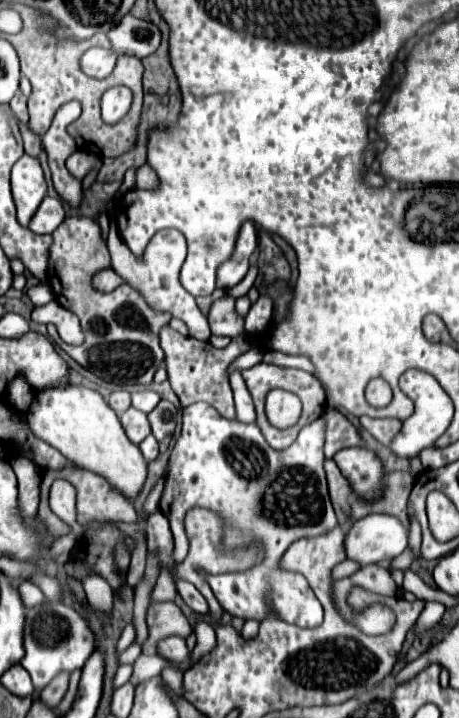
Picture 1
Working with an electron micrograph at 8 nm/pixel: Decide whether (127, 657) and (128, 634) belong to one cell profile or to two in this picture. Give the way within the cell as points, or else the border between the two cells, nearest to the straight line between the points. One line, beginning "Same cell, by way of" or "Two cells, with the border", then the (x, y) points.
Two cells, with the border (119, 657), (132, 642), (136, 641)

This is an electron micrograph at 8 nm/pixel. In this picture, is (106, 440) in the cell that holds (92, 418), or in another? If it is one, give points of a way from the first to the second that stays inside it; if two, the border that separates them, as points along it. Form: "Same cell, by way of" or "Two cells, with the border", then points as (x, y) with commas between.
Same cell, by way of (100, 429)

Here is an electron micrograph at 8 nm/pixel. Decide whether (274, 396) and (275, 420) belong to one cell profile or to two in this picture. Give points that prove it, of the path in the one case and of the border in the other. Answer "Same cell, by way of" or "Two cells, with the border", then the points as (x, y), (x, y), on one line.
Same cell, by way of (275, 408)

